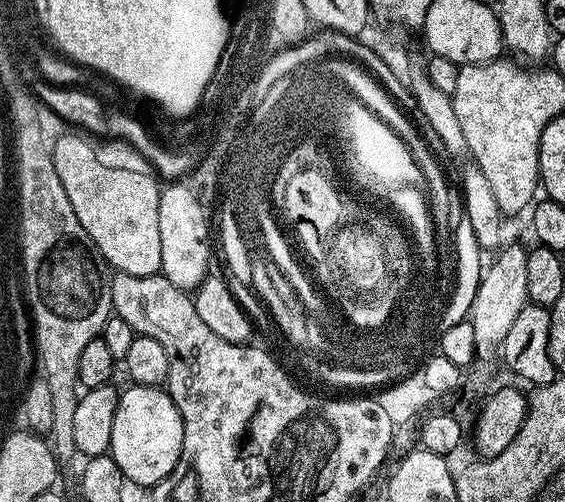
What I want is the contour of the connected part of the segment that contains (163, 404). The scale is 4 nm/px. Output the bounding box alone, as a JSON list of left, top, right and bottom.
[110,384,182,486]

